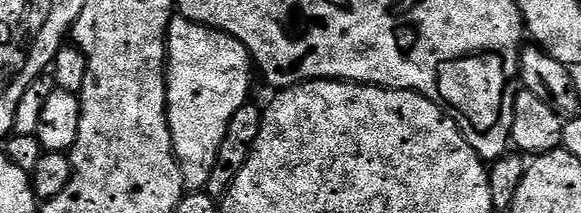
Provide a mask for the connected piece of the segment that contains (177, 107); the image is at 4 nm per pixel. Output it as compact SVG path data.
M172 18L167 30L167 124L188 192L199 193L206 188L233 113L248 106L251 71L253 75L251 54L241 41L200 23Z

